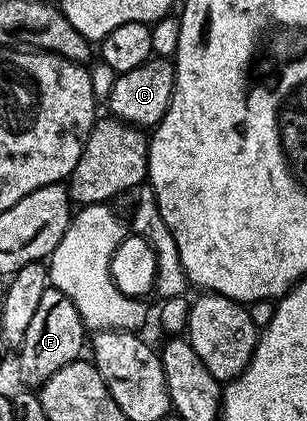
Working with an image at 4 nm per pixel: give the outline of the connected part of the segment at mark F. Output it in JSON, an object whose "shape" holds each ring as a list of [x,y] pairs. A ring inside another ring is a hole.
{"shape":[[[49,286],[41,295],[40,306],[28,325],[27,334],[21,347],[17,349],[18,372],[22,375],[23,385],[40,386],[60,370],[60,366],[68,366],[68,362],[79,359],[83,355],[82,343],[88,340],[88,329],[82,325],[76,306],[72,306],[72,298],[53,286]]]}

